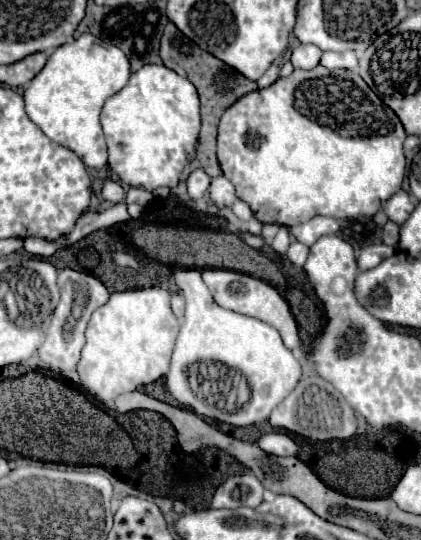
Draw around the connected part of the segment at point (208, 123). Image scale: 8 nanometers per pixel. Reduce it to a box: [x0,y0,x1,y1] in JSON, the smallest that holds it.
[160,23,258,177]

